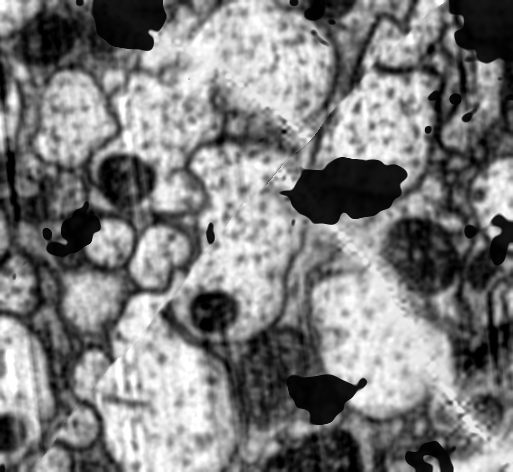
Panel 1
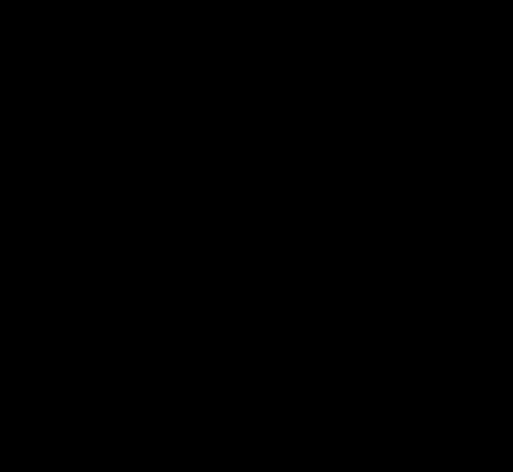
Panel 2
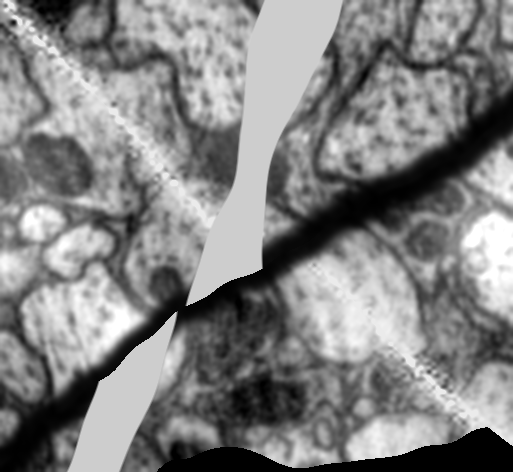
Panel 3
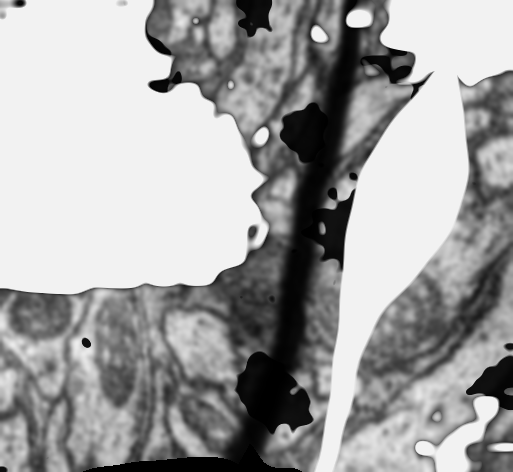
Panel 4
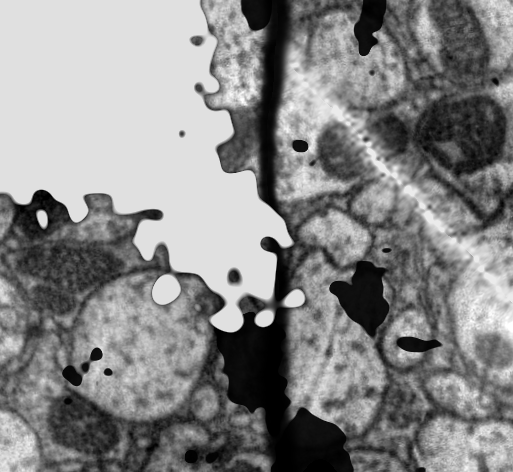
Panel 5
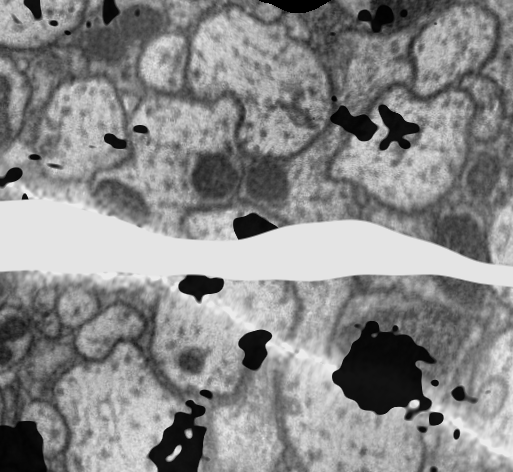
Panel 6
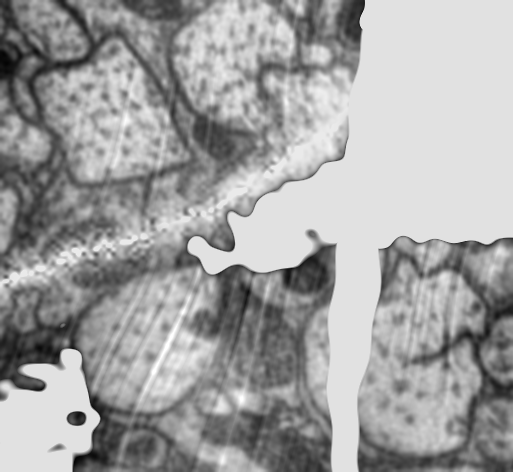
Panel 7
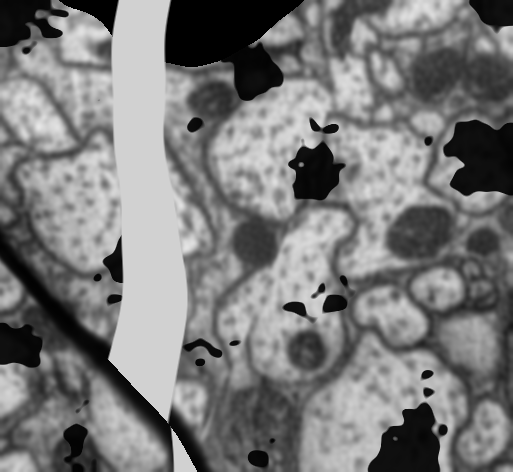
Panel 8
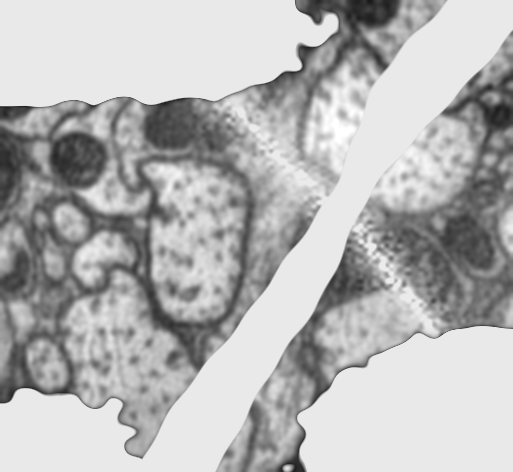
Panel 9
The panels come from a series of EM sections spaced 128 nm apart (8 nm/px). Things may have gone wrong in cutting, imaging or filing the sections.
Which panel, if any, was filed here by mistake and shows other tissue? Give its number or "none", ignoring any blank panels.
4

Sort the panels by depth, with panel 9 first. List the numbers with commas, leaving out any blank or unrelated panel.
9, 6, 5, 3, 8, 1, 7

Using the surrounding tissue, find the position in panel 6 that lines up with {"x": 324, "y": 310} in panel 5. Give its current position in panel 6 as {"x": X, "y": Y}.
{"x": 121, "y": 396}

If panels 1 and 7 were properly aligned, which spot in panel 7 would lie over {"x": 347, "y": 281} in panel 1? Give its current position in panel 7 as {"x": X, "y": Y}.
{"x": 184, "y": 275}

